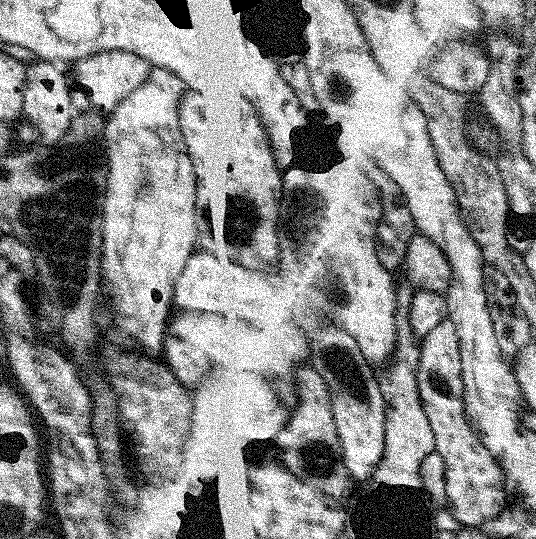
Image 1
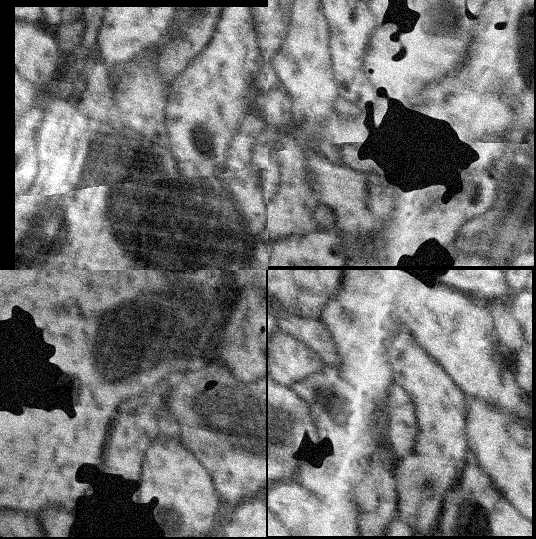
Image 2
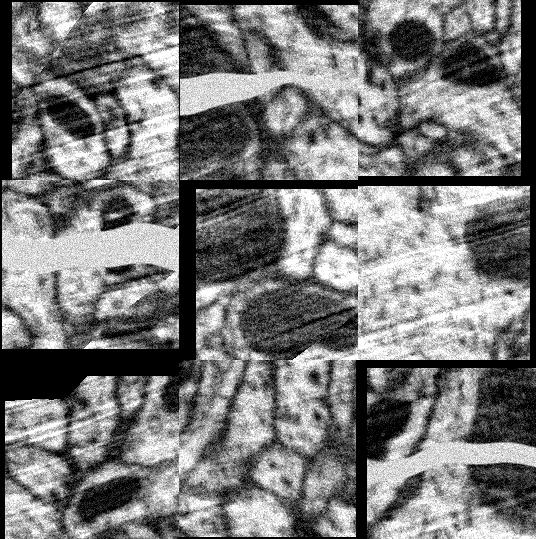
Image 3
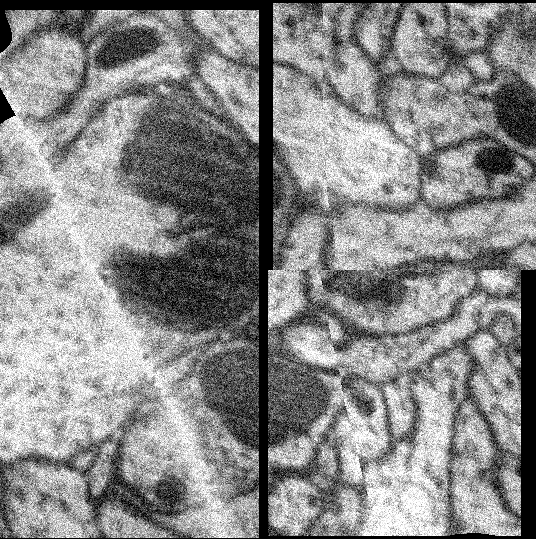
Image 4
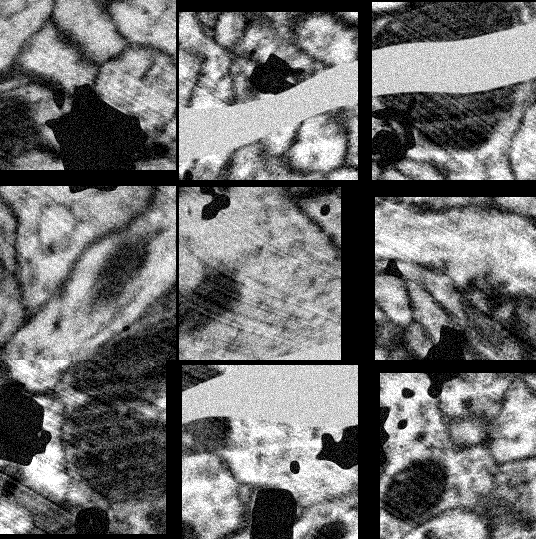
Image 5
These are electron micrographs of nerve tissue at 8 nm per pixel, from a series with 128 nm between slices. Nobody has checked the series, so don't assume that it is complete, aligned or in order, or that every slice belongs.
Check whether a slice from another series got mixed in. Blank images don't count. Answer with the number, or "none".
none

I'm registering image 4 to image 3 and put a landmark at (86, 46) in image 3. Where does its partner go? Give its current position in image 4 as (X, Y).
(372, 325)

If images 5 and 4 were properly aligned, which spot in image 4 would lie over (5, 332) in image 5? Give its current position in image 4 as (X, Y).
(370, 113)

